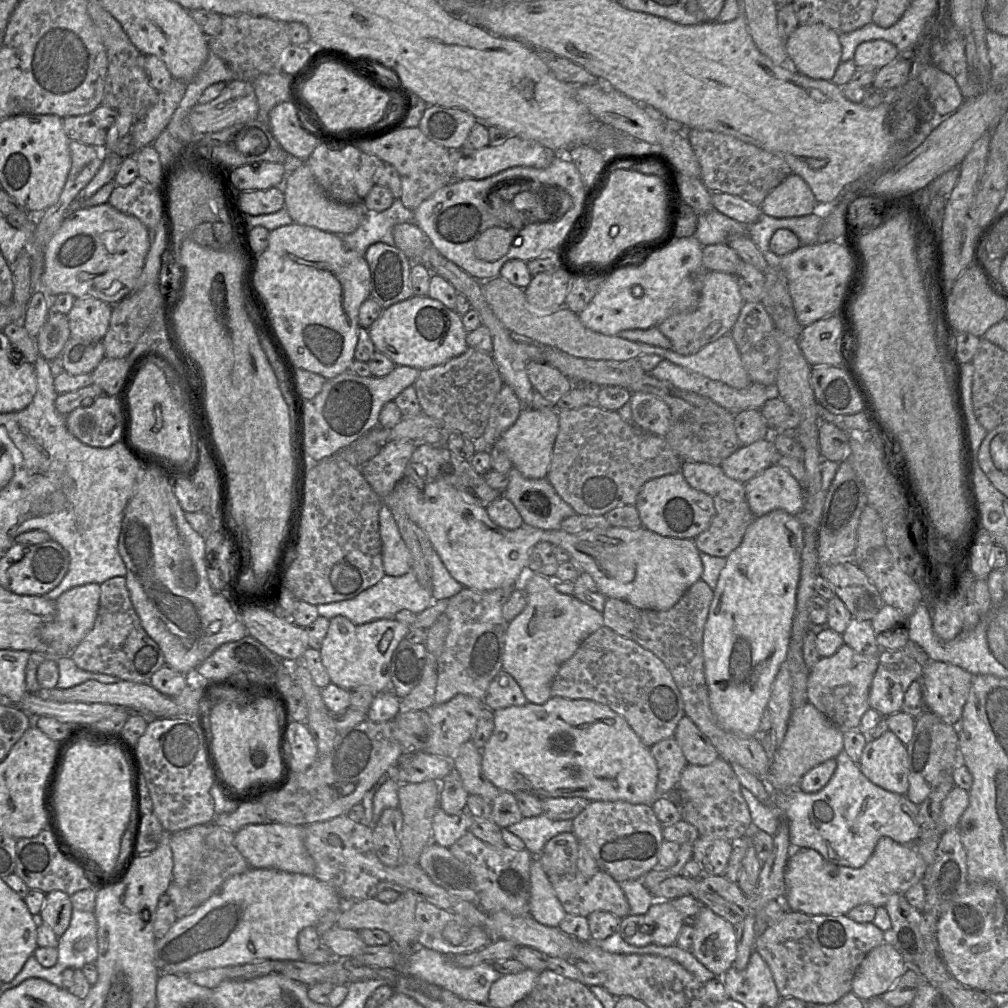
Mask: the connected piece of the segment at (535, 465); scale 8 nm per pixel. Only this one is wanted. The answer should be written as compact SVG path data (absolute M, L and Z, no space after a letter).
M523 407L515 423L507 429L493 447L502 450L525 478L546 478L551 463L552 450L559 429L557 410L536 410Z

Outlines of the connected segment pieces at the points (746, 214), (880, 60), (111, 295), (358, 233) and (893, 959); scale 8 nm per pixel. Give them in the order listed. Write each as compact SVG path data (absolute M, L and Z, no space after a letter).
M712 192L712 203L718 212L744 225L754 223L762 214L760 206L723 192Z
M878 39L858 45L853 61L857 67L872 66L880 69L899 57L900 52L894 44Z
M108 202L69 211L44 250L44 270L40 279L40 288L36 290L42 290L48 296L60 293L69 293L75 298L91 296L115 305L133 292L149 246L148 228L137 217L118 211Z
M395 199L392 206L382 212L366 210L361 225L354 232L341 237L349 249L364 255L374 243L395 246L393 228L405 222L414 222L414 211L407 209L400 199Z
M884 942L873 948L859 965L852 981L852 992L861 1000L880 997L907 969L901 954Z

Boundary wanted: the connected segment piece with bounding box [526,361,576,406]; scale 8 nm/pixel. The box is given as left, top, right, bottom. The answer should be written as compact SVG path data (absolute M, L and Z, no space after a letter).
M527 362L526 373L533 389L554 406L576 384L558 369L545 362Z

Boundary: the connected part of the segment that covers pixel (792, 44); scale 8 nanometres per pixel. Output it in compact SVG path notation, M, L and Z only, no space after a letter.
M822 23L799 25L786 39L785 48L797 72L812 79L831 81L841 63L842 47L839 33Z

